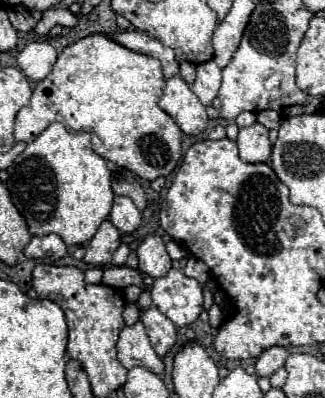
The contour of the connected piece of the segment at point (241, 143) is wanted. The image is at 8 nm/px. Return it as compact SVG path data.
M260 122L240 128L236 142L238 142L240 158L244 162L268 162L270 160L272 142L268 138L268 130Z

